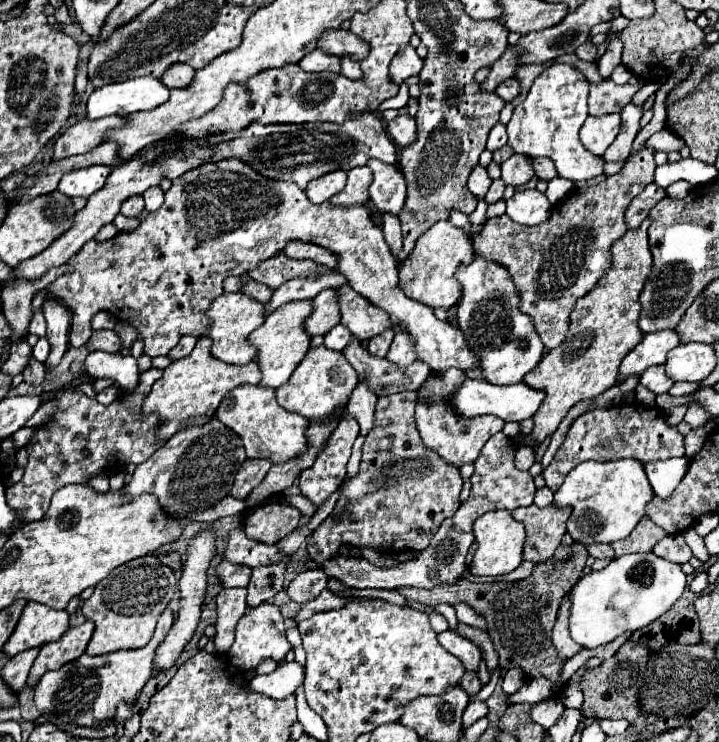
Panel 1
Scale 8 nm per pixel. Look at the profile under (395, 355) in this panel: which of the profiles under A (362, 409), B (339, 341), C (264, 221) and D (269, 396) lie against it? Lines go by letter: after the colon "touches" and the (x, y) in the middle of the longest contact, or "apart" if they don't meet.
A: apart
B: apart
C: touches (410, 339)
D: apart

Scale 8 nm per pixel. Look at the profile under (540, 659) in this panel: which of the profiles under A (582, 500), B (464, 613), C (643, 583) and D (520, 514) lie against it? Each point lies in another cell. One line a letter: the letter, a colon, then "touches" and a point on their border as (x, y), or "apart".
A: touches (581, 542)
B: touches (474, 610)
C: touches (573, 585)
D: touches (548, 558)

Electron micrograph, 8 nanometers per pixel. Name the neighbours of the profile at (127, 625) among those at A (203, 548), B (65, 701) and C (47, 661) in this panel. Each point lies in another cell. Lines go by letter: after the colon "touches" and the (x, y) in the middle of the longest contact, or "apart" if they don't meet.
A: touches (176, 584)
B: touches (130, 649)
C: touches (91, 635)

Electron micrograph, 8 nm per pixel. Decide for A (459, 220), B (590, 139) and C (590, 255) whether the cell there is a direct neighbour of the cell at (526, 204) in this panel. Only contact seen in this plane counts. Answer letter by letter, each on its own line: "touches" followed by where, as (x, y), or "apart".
A: apart
B: apart
C: touches (527, 225)

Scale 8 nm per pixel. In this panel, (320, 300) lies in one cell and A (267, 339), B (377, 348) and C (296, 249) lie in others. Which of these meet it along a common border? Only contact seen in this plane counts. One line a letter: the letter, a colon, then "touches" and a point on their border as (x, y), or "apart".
A: touches (305, 319)
B: apart
C: apart

